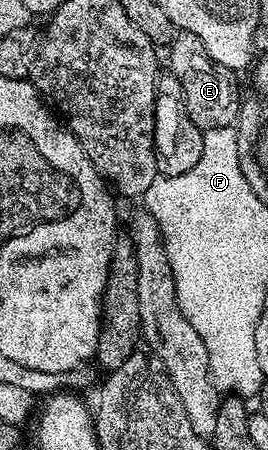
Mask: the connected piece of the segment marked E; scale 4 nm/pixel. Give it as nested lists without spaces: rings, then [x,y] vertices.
[[[177,31],[171,44],[167,45],[168,68],[167,71],[182,86],[186,114],[190,114],[190,122],[201,130],[209,128],[231,128],[235,125],[242,103],[242,95],[236,89],[236,80],[233,69],[216,64],[206,54],[206,46],[202,46],[202,38],[198,34]]]

